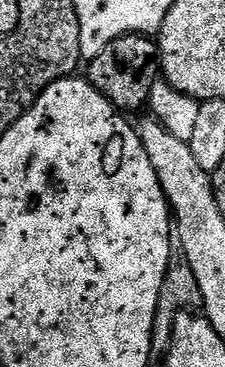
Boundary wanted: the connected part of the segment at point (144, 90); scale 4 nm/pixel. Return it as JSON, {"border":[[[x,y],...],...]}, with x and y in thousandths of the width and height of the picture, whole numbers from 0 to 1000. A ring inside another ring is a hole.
{"border":[[[644,93],[533,98],[498,109],[418,163],[391,166],[387,215],[542,308],[578,311],[667,281],[680,240],[720,204],[711,161],[716,134],[693,106]]]}

